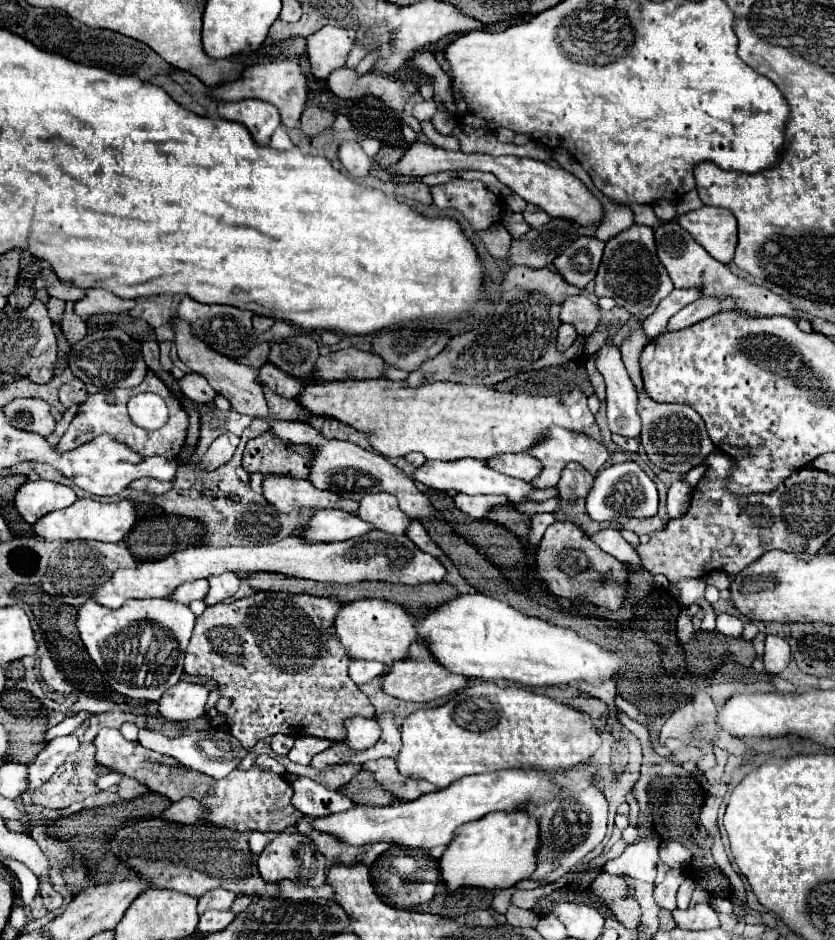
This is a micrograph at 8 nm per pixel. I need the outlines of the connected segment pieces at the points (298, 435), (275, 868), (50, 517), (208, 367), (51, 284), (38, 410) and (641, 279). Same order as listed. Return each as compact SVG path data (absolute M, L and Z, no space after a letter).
M276 420L270 424L270 430L274 430L274 434L278 438L282 438L284 442L310 444L314 448L314 464L312 464L308 480L316 488L330 488L332 492L338 492L340 496L346 496L350 500L362 500L366 494L374 494L374 492L390 492L398 498L400 510L406 516L420 520L420 522L440 518L440 512L432 506L430 498L416 488L416 482L410 476L406 476L404 472L400 472L400 468L396 464L392 464L384 456L376 454L374 450L364 450L352 442L326 440L312 426L308 426L304 422Z
M282 832L276 834L276 838L262 850L258 858L258 870L266 882L278 884L282 880L292 880L306 886L320 886L326 880L326 858L312 844L310 836L300 832Z
M80 498L72 506L64 510L54 510L46 516L42 516L34 524L34 532L44 538L46 542L54 540L100 540L100 542L120 542L128 536L130 528L136 524L138 510L132 500L120 500L120 502L96 502L90 498Z
M174 320L172 324L180 326L180 328L174 328L174 334L176 334L174 340L176 340L178 356L192 372L202 374L210 382L210 386L218 394L224 394L230 400L232 408L238 410L240 414L250 414L250 416L266 416L268 414L268 406L266 406L266 400L264 400L264 394L262 394L262 384L256 380L260 368L250 368L246 364L238 364L238 362L234 362L234 360L230 360L230 358L206 348L206 344L202 344L200 340L196 340L192 336L190 326L186 322Z
M48 270L48 274L40 274L34 284L32 284L34 290L38 288L46 288L50 296L54 298L60 298L60 300L82 300L86 296L86 292L82 288L76 288L76 286L70 286L70 284L64 284L58 280L58 276L54 276L52 270Z
M18 398L2 408L10 424L22 430L36 432L48 438L54 432L56 420L50 414L50 406L40 398Z
M634 224L606 242L602 264L596 274L596 296L610 296L618 306L628 308L630 314L636 314L640 320L644 320L672 290L674 284L656 256L654 230L650 226Z

